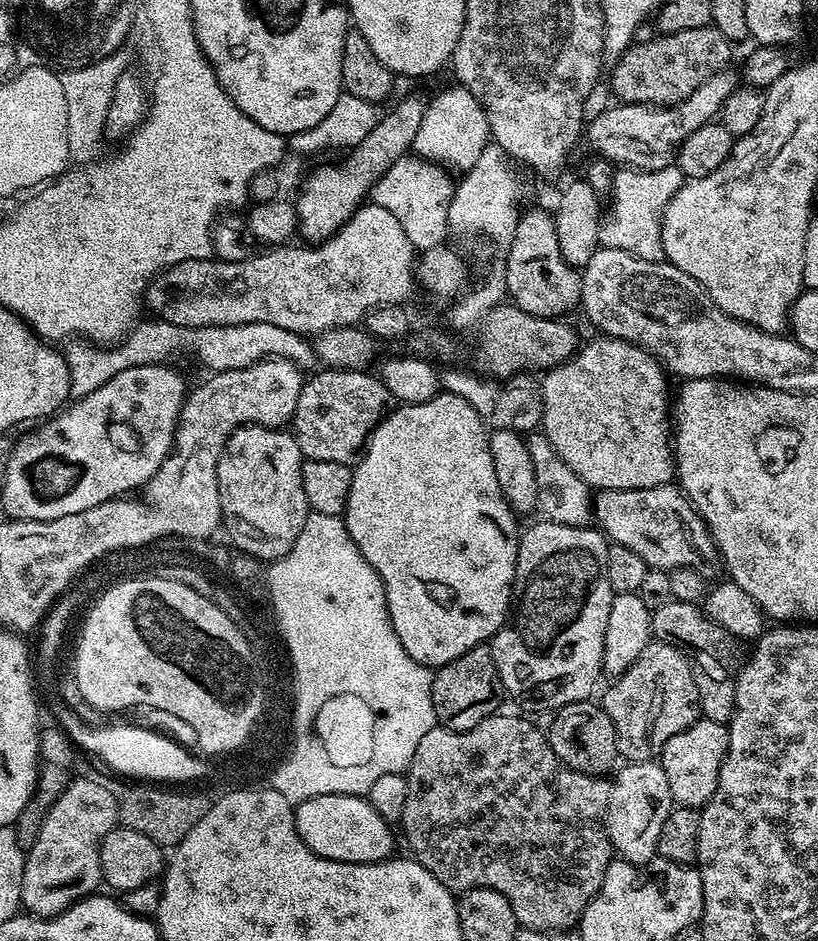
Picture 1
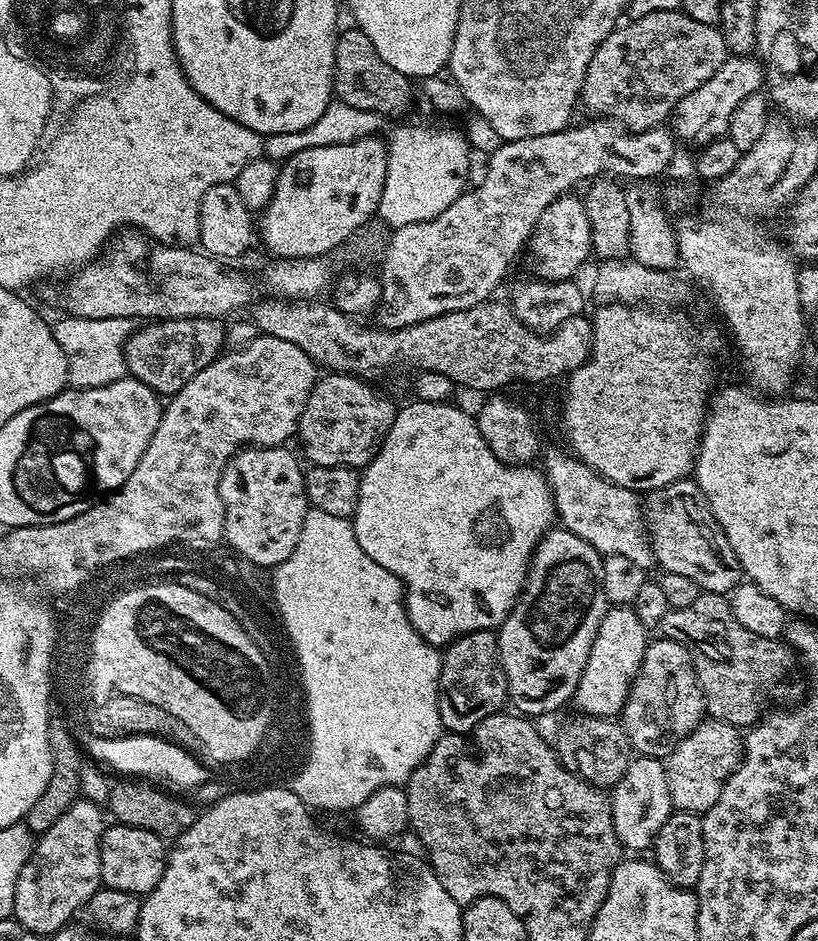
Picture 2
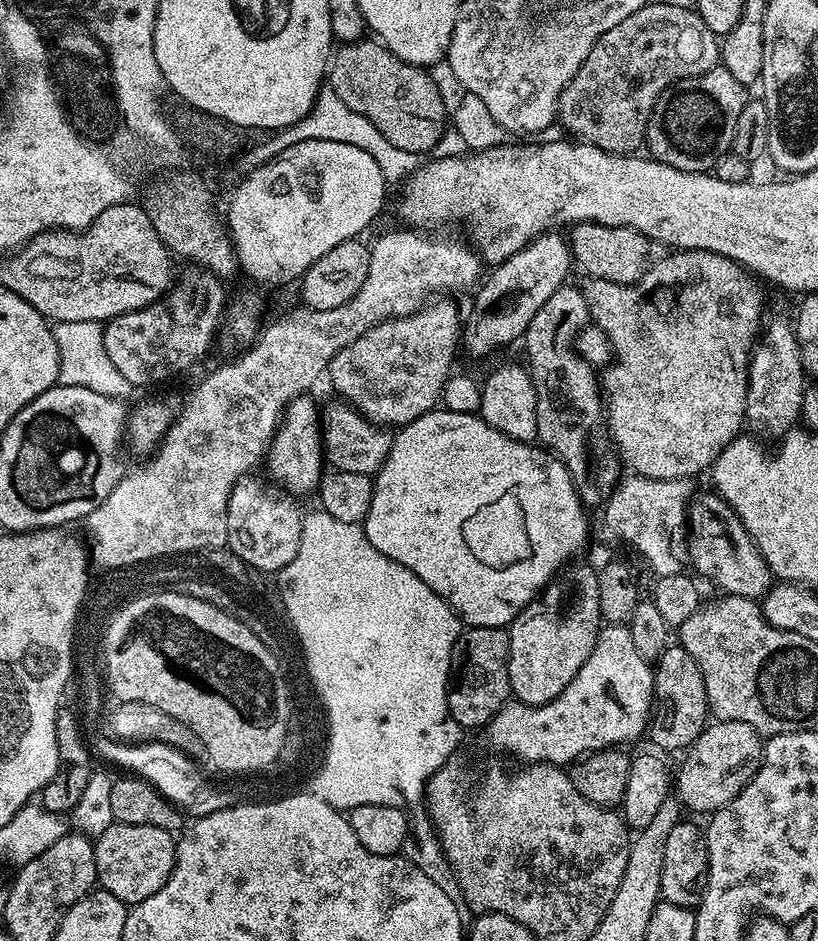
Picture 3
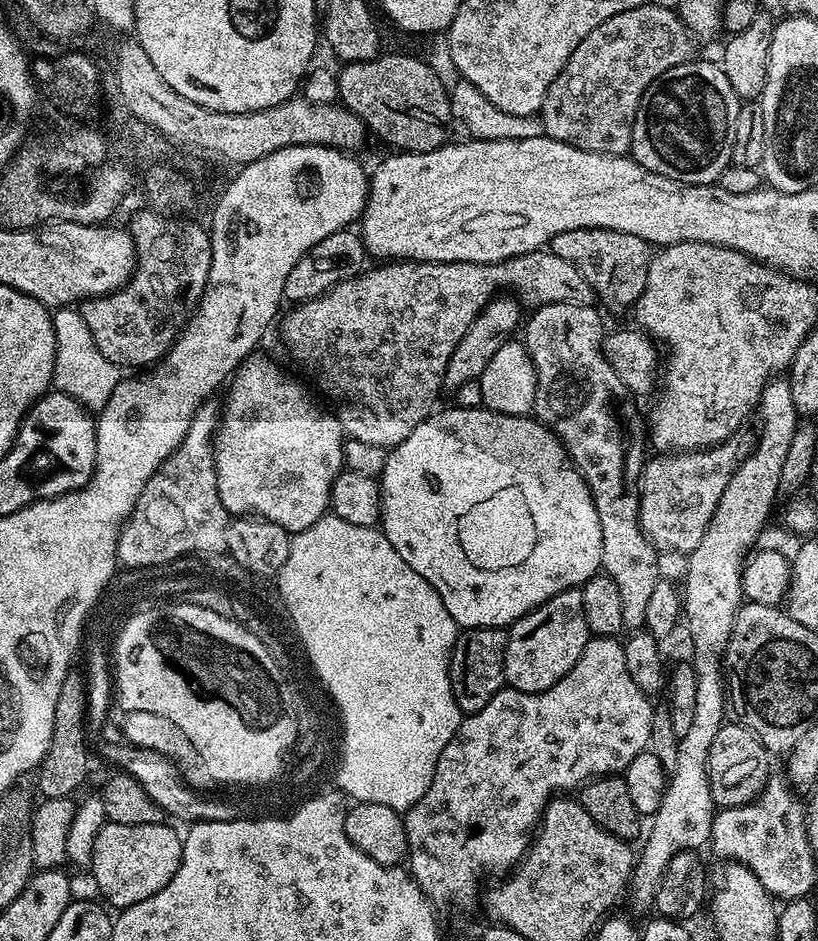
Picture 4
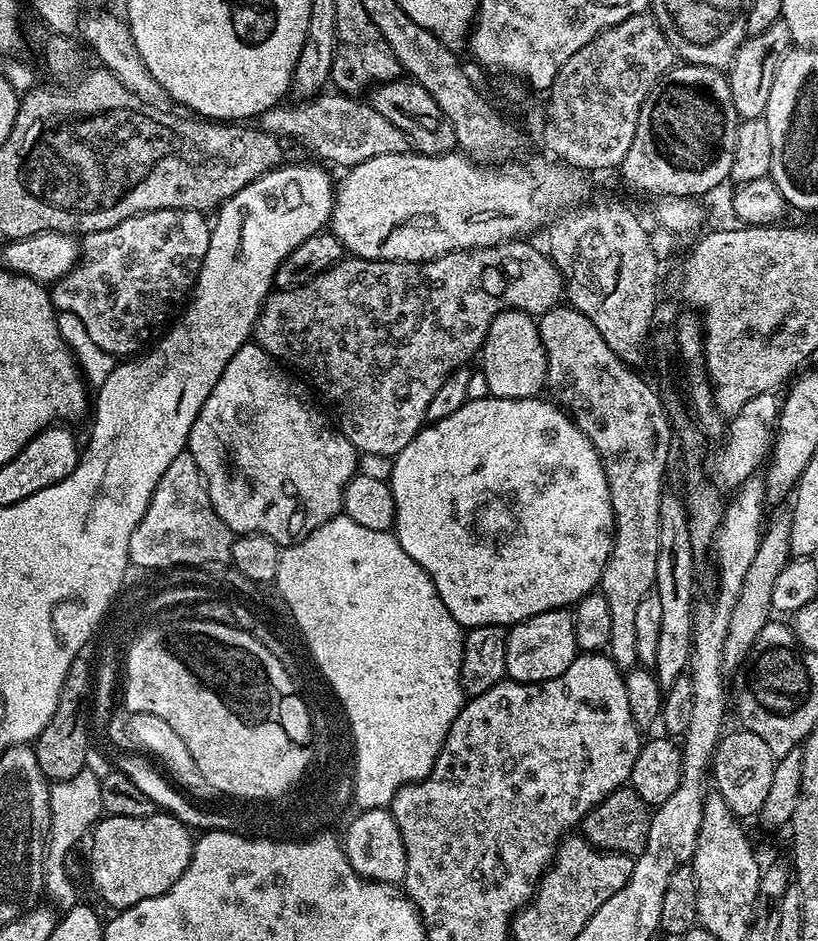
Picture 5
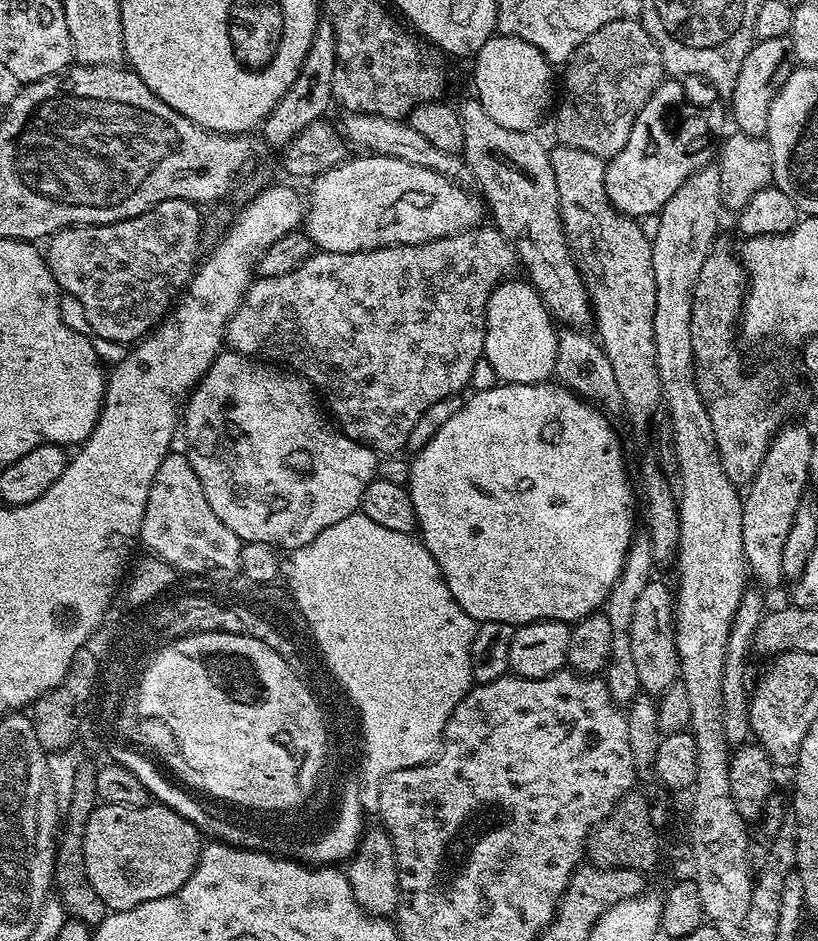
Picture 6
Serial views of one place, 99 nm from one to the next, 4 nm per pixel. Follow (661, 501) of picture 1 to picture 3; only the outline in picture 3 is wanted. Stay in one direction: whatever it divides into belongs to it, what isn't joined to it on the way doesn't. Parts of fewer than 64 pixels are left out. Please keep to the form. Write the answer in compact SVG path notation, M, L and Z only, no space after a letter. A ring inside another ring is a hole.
M709 490L699 496L700 493L689 503L686 521L688 560L693 568L691 571L697 577L705 576L706 579L720 584L721 593L759 601L773 587L772 571L752 543L750 534L736 516L736 511L715 491Z

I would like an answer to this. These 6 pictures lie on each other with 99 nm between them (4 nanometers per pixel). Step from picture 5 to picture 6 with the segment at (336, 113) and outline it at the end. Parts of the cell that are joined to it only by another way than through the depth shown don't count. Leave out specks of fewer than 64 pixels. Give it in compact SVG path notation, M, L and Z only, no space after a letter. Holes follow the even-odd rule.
M350 112L343 115L343 122L340 122L340 132L345 141L353 147L358 146L360 150L382 156L393 156L402 162L410 162L410 166L426 166L426 170L434 170L438 174L442 174L447 180L457 182L463 181L466 176L466 165L460 156L454 154L446 154L442 150L438 150L438 146L430 146L430 142L426 142L423 134L418 134L418 130L414 130L414 126L404 120L395 120L394 118L383 118L381 115L368 115L361 112Z

